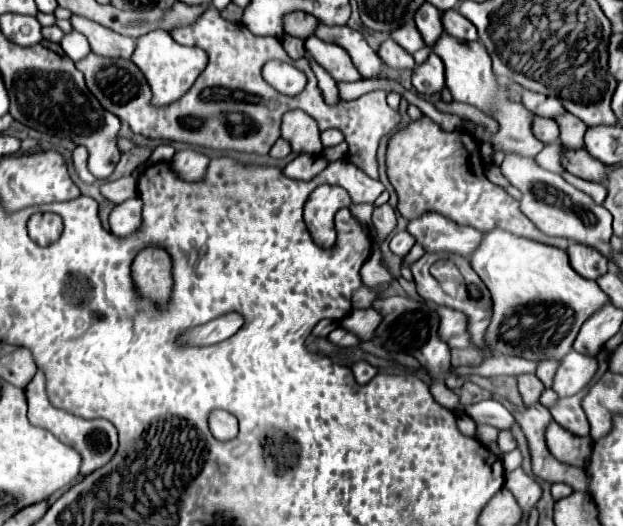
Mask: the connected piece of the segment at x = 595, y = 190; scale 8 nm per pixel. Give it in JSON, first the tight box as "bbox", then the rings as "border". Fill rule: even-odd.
{"bbox":[561,173,607,203],"border":[[[563,173],[561,175],[567,183],[571,183],[573,187],[577,187],[577,189],[581,189],[583,193],[587,193],[595,203],[603,203],[605,201],[605,197],[607,197],[607,187],[605,187],[605,183],[595,183],[595,181],[585,181],[585,179],[581,179],[581,177],[575,177],[575,175],[571,175],[571,173]]]}

